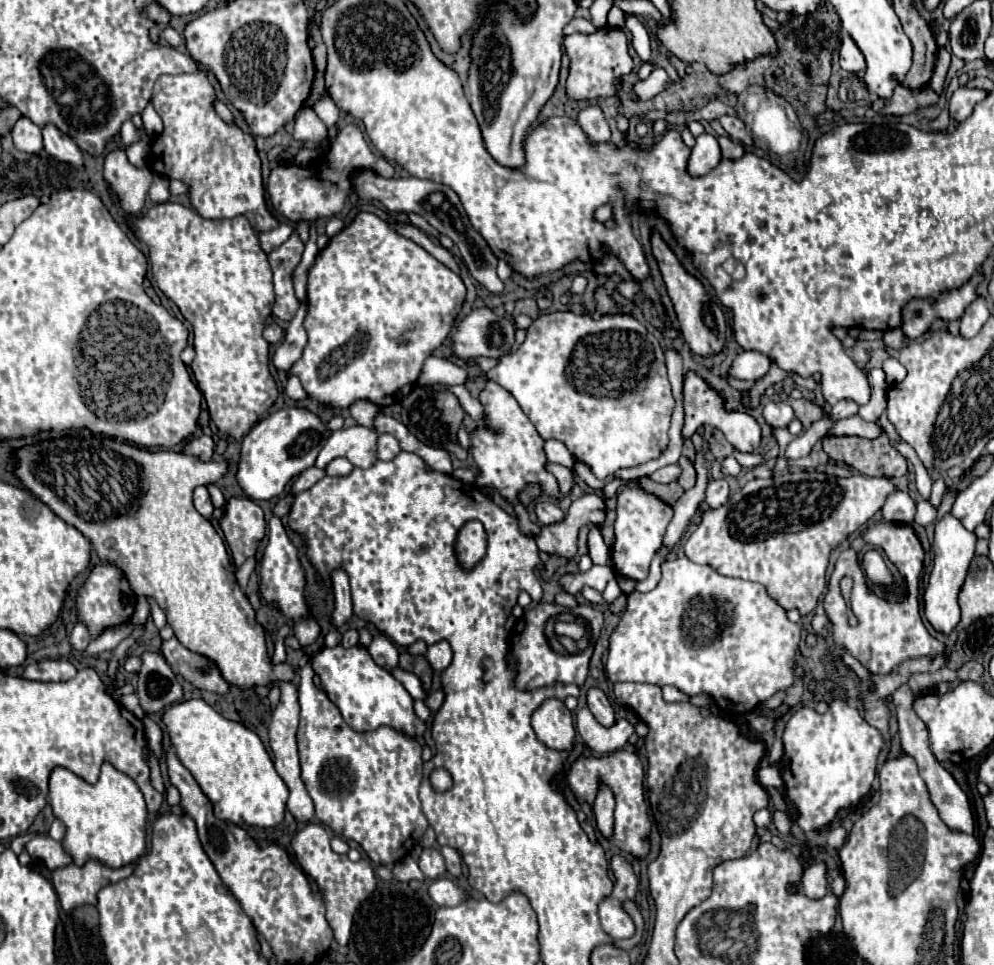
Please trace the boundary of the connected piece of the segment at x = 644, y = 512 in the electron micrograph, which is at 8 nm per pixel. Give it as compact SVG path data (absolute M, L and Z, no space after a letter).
M639 485L625 487L617 495L617 521L615 521L615 545L613 545L613 563L615 571L623 577L643 581L649 575L649 565L655 553L663 549L663 539L669 521L673 519L673 507L661 497L645 491Z

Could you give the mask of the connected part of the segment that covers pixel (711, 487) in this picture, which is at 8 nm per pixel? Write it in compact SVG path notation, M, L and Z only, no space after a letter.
M721 479L721 481L709 481L707 491L705 491L705 501L711 509L717 509L719 505L723 505L729 497L729 485Z

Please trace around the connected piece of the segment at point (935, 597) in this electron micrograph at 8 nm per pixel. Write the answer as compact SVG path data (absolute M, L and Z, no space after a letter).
M951 513L945 515L935 525L935 541L933 541L935 559L933 559L933 571L929 575L929 583L927 583L925 593L923 593L923 605L925 605L927 621L939 633L949 635L961 621L961 609L959 609L957 597L959 597L959 591L961 591L963 581L967 577L969 563L975 555L975 541L977 541L975 535L971 531L963 529L963 525L955 517L951 517Z

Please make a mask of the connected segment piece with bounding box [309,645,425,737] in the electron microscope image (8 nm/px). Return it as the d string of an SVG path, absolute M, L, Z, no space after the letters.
M325 647L319 653L315 653L309 659L313 671L321 677L321 687L331 697L331 701L339 707L343 719L347 725L351 725L355 731L371 731L379 725L391 725L393 729L399 729L405 735L423 735L425 723L415 717L413 713L413 697L405 691L405 687L383 667L379 667L367 649L351 647L343 649L337 647Z

